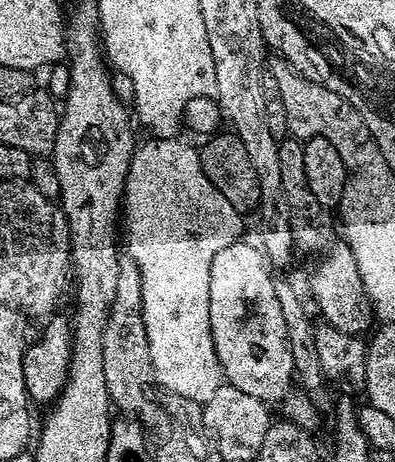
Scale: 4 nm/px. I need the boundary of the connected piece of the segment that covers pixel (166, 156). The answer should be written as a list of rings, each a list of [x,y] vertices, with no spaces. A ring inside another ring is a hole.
[[[148,138],[133,152],[124,183],[122,220],[128,223],[127,255],[140,268],[142,318],[146,322],[156,380],[166,391],[182,394],[182,398],[190,398],[203,406],[225,383],[210,330],[210,270],[218,252],[241,239],[242,216],[206,178],[199,151],[182,141]]]

